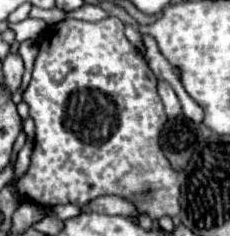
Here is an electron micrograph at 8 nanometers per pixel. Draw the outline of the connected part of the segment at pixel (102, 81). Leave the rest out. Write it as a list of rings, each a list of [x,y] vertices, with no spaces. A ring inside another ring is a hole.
[[[108,17],[98,23],[64,19],[48,27],[36,41],[38,55],[22,101],[30,107],[30,117],[36,125],[34,153],[28,173],[16,183],[16,193],[32,199],[40,207],[64,203],[86,205],[102,195],[126,195],[138,203],[138,213],[160,219],[162,215],[178,215],[180,183],[178,173],[170,167],[160,147],[160,133],[166,125],[166,113],[156,93],[156,77],[150,71],[144,55],[126,39],[124,25],[118,17]]]

